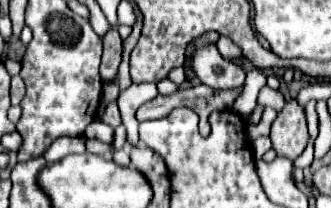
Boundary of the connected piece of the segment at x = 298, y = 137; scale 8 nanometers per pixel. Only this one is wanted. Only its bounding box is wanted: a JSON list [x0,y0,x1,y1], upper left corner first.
[270,99,308,159]

